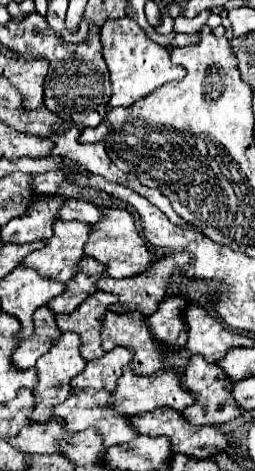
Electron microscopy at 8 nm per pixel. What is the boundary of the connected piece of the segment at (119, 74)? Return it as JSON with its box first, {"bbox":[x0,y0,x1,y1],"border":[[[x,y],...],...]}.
{"bbox":[101,17,185,107],"border":[[[131,17],[121,19],[107,19],[101,27],[101,45],[103,45],[103,59],[109,69],[113,95],[109,99],[109,107],[129,107],[137,99],[147,97],[157,87],[165,85],[173,79],[183,79],[185,69],[171,63],[171,55],[167,47],[149,39],[149,35],[135,23]]]}

